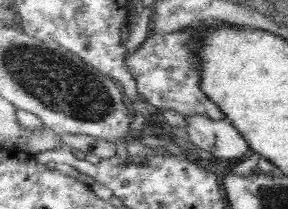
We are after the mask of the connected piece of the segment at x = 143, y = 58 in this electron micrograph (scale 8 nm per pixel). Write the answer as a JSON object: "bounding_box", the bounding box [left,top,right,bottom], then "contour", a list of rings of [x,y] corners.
{"bounding_box":[127,26,228,120],"contour":[[[198,26],[180,28],[167,34],[149,34],[133,54],[127,54],[127,69],[136,80],[139,96],[159,111],[173,110],[183,117],[201,115],[211,120],[228,120],[221,108],[202,89],[202,30]]]}

